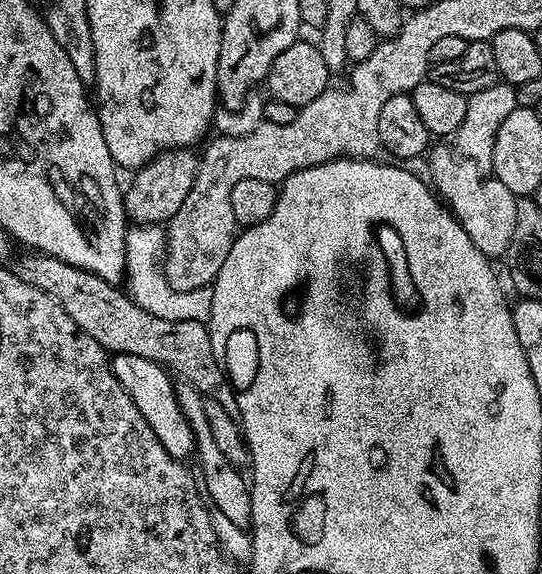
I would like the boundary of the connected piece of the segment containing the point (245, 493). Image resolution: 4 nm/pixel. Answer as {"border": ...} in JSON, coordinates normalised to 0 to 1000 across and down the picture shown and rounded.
{"border":[[[338,666],[325,669],[325,692],[336,707],[336,721],[343,728],[343,735],[351,735],[351,749],[362,765],[358,801],[369,807],[365,829],[389,883],[417,902],[424,902],[424,909],[432,909],[432,916],[456,922],[465,909],[465,854],[452,824],[448,829],[443,824],[448,821],[437,810],[428,808],[424,798],[417,798],[417,791],[410,791],[410,784],[402,784],[402,770],[395,770],[387,749],[378,692],[371,690],[365,679],[358,679],[358,672]]]}

